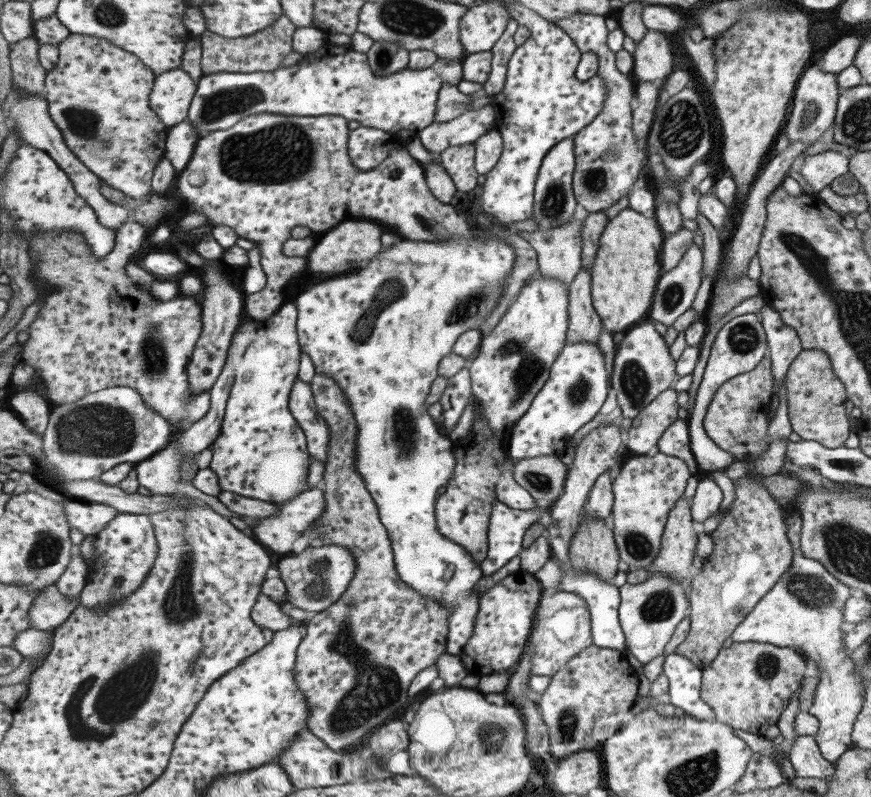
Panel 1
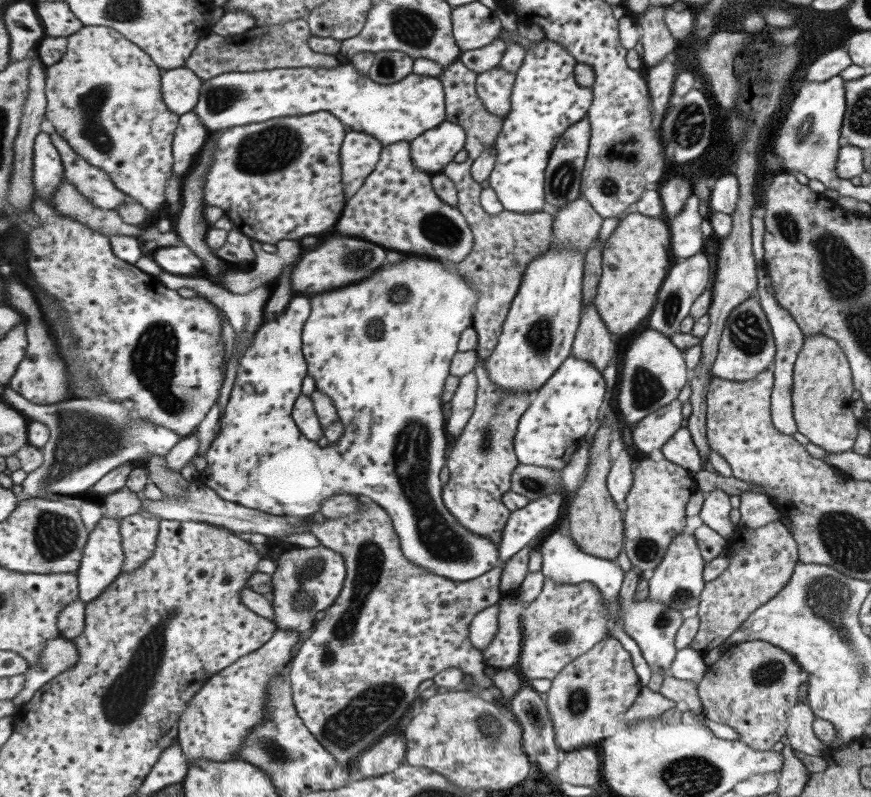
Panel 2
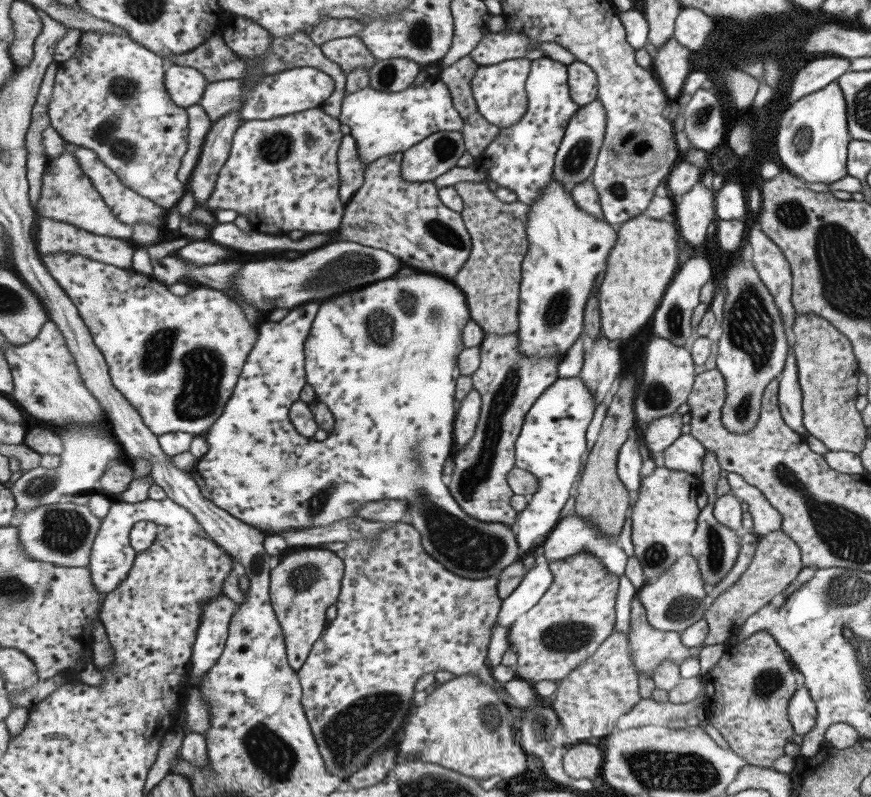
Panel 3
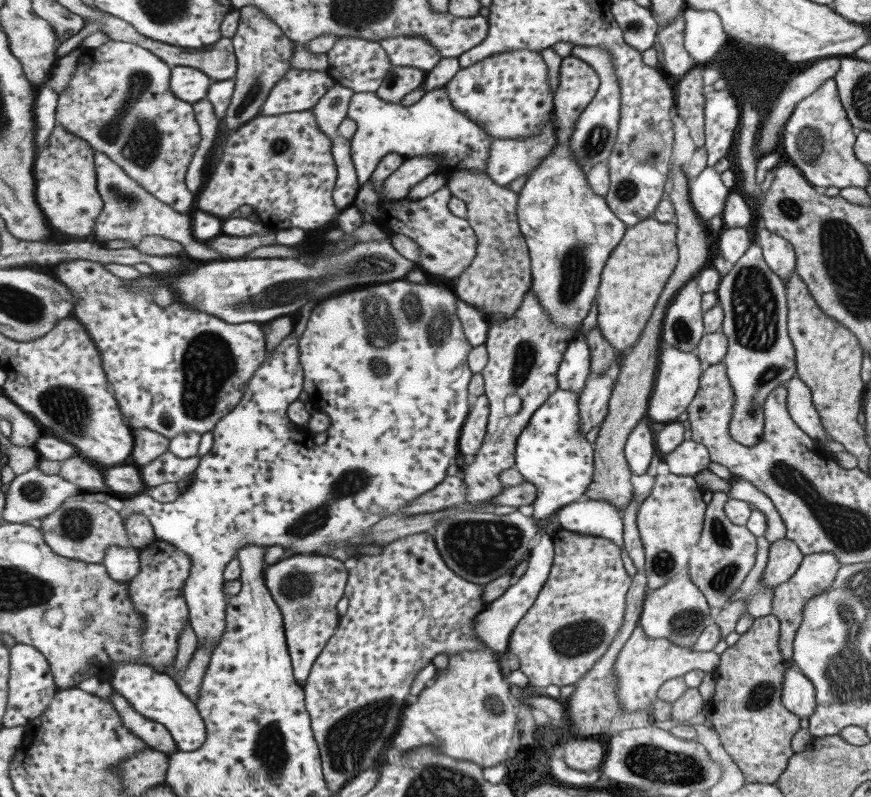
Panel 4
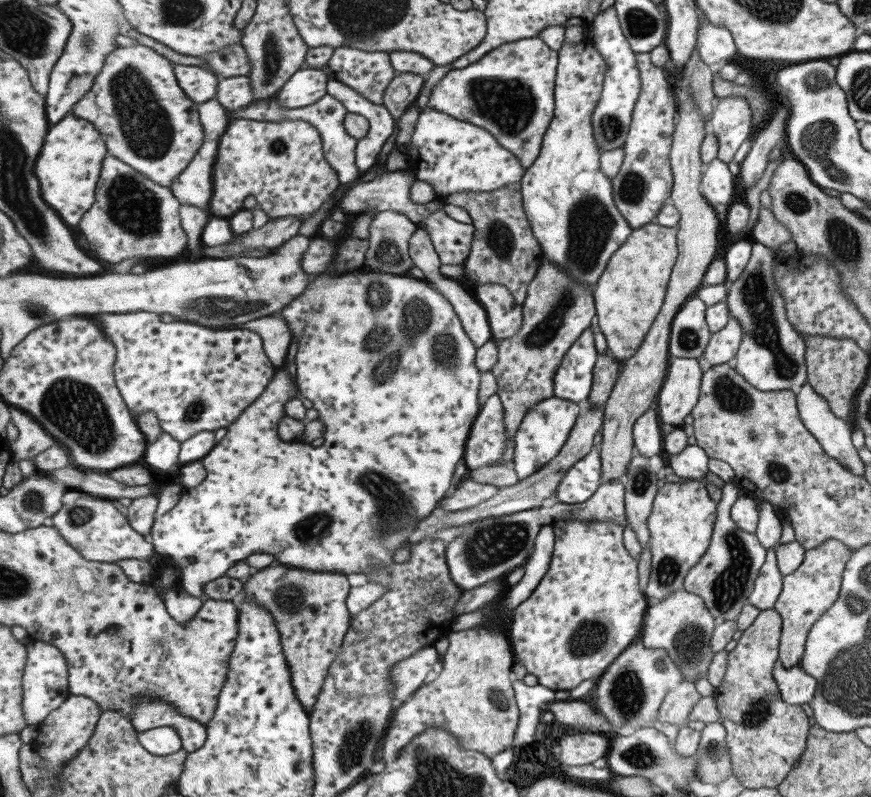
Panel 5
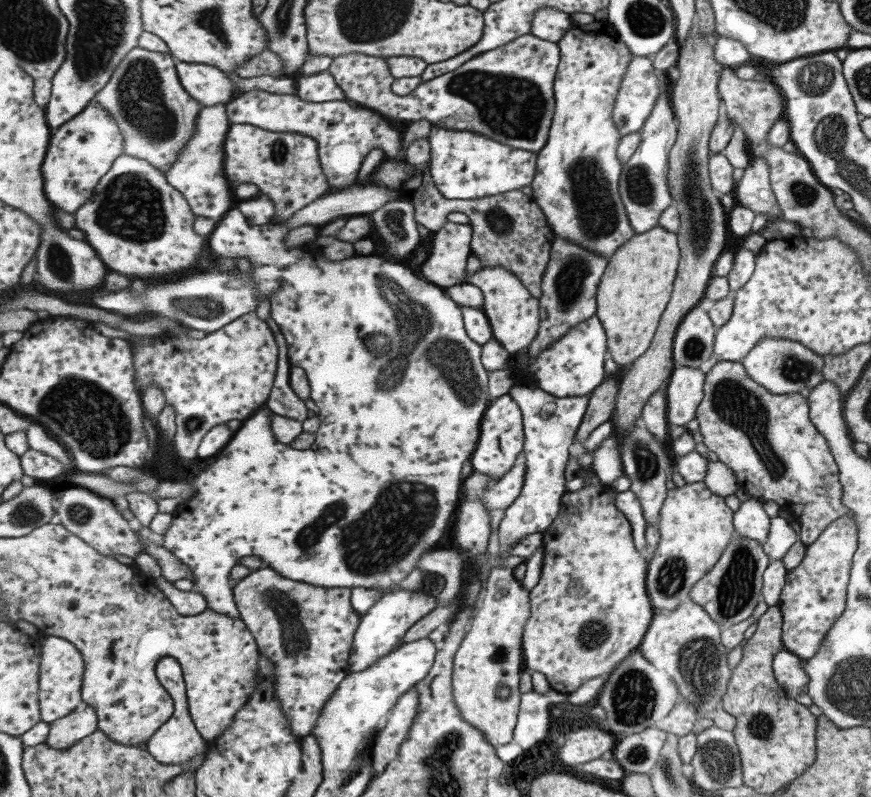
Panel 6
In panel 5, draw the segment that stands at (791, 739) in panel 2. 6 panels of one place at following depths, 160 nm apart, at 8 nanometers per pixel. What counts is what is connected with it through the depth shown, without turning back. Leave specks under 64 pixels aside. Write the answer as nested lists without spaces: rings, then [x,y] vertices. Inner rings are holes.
[[[778,658],[772,666],[772,677],[782,702],[793,708],[800,708],[803,704],[811,702],[817,681],[805,674],[798,665],[784,667]]]

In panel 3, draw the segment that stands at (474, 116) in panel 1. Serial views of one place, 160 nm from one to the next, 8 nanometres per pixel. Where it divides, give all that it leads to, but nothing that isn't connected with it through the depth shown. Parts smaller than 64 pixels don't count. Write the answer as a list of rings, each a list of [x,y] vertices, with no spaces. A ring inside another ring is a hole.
[[[437,132],[407,152],[402,152],[402,174],[409,182],[434,181],[453,168],[458,168],[459,161],[466,152],[461,132]]]

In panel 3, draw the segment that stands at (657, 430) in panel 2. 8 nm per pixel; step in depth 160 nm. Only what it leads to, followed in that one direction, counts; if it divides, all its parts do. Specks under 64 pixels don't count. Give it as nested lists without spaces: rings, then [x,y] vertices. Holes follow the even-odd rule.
[[[674,412],[648,424],[646,430],[638,431],[650,453],[664,453],[681,435],[681,416]]]

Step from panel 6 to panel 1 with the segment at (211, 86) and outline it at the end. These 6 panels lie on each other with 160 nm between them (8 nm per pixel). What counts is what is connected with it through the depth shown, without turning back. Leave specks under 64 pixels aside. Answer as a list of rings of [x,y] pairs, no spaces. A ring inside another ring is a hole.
[[[173,69],[159,75],[152,92],[152,106],[161,120],[173,128],[188,118],[198,83],[189,71]]]

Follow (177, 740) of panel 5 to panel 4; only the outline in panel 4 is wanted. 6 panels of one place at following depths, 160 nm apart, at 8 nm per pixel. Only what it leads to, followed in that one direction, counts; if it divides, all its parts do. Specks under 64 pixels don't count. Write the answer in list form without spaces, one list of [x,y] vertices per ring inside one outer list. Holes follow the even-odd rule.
[[[114,692],[111,701],[122,716],[124,726],[129,727],[135,736],[142,738],[153,750],[164,753],[175,753],[179,750],[176,740],[166,726],[139,714],[120,692]]]

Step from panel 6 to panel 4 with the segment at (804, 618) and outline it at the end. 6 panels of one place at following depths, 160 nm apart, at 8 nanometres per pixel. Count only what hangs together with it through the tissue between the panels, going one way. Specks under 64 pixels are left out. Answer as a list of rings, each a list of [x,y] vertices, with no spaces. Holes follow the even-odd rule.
[[[820,552],[819,554],[804,556],[797,570],[785,582],[773,588],[770,613],[776,616],[779,621],[778,649],[785,660],[789,661],[793,654],[792,642],[802,619],[802,608],[808,603],[810,598],[821,594],[832,585],[837,569],[841,566],[839,561],[830,552]]]

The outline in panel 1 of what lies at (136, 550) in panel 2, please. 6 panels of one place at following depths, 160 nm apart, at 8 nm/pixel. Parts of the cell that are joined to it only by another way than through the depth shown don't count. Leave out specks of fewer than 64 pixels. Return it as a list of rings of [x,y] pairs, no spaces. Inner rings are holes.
[[[119,513],[97,536],[97,563],[95,569],[89,570],[87,586],[79,603],[84,607],[104,609],[133,594],[146,581],[160,554],[160,545],[152,519],[146,514]]]

